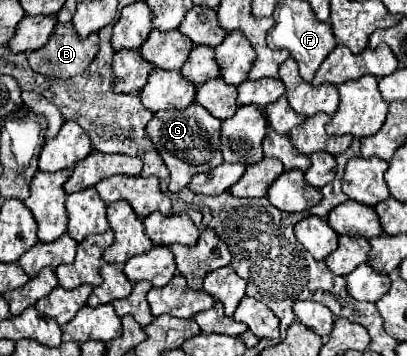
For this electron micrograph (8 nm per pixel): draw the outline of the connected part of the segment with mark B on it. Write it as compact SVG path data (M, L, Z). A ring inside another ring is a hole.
M71 22L57 24L49 42L29 54L29 66L49 78L73 78L93 62L99 52L99 36L81 38Z

